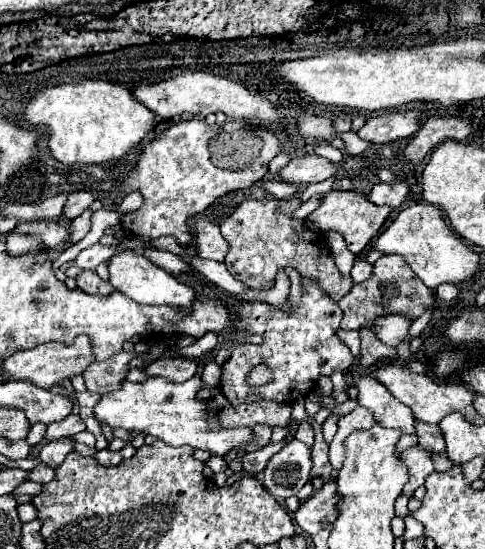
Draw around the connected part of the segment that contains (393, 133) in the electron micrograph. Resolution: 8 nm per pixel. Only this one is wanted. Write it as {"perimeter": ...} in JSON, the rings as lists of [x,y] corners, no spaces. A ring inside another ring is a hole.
{"perimeter":[[[407,110],[407,112],[395,112],[395,114],[381,114],[367,118],[365,126],[357,130],[357,136],[361,140],[367,140],[371,144],[387,144],[393,140],[403,140],[415,134],[419,128],[419,112]]]}

